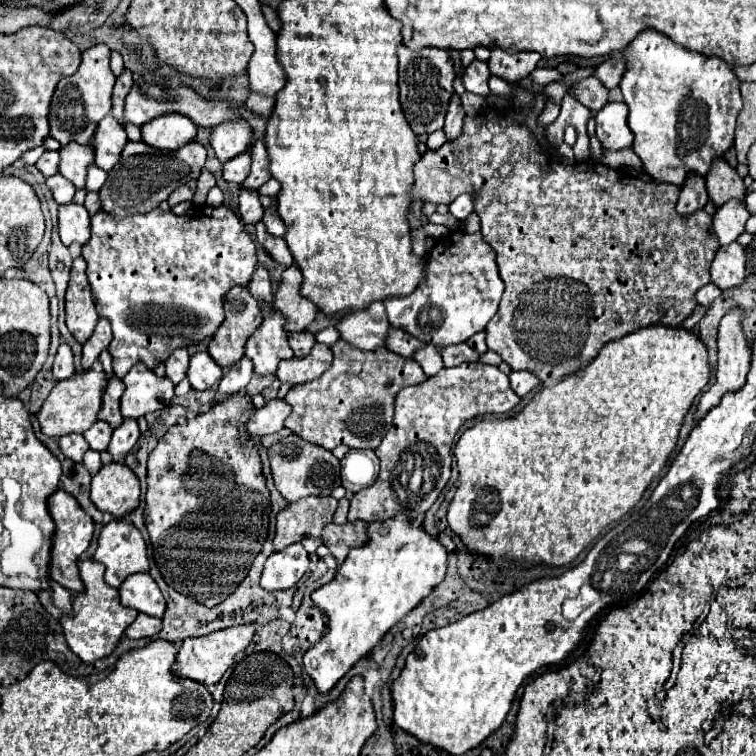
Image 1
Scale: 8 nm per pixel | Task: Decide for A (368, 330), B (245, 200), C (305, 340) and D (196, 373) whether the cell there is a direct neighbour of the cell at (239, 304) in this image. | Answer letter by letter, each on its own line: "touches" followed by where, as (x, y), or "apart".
A: apart
B: apart
C: apart
D: touches (215, 360)

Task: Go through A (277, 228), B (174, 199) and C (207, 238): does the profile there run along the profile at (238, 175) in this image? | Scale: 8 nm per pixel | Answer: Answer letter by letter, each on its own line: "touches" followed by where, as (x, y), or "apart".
A: apart
B: apart
C: apart

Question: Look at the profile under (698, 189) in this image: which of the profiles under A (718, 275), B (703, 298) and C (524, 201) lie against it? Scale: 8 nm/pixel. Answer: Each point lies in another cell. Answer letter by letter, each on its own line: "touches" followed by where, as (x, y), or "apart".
A: apart
B: apart
C: touches (681, 214)

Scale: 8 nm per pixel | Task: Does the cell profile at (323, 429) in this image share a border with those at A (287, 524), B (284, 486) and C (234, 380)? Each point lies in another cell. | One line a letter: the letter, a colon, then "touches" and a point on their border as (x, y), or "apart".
A: apart
B: touches (311, 442)
C: apart

